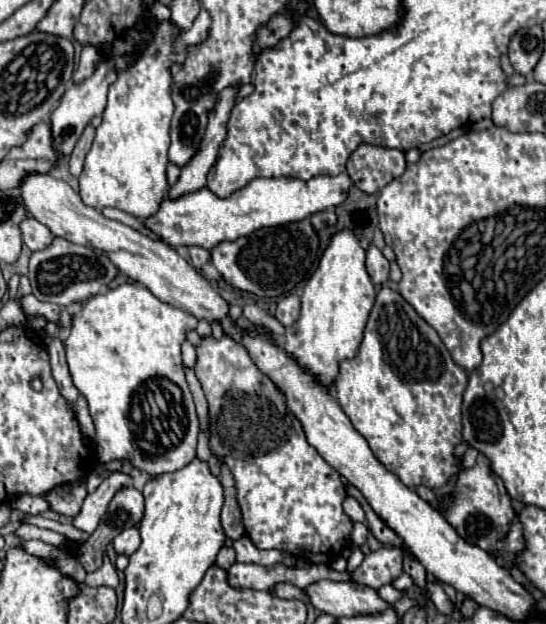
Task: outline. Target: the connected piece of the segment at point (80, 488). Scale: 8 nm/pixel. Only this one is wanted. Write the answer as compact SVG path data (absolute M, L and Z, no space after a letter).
M75 482L73 486L61 486L47 494L47 502L51 508L63 516L75 516L81 510L85 498L85 482Z

